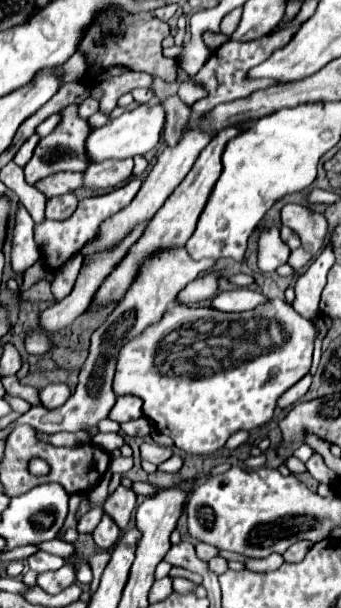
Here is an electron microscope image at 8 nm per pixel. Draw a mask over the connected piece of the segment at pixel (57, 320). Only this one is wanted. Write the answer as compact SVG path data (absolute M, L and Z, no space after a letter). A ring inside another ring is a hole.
M149 220L147 222L141 222L141 224L137 224L121 242L117 242L117 244L113 244L113 248L107 248L105 252L95 252L95 254L89 254L89 256L83 256L83 264L81 264L81 272L79 272L79 276L77 276L77 282L75 282L75 286L73 286L73 290L71 290L71 294L65 298L65 300L61 300L61 302L57 302L55 306L51 306L51 308L47 308L43 314L41 314L41 326L43 326L43 330L45 332L53 332L53 330L61 330L63 326L67 326L67 324L71 324L79 314L83 314L87 308L89 308L89 304L91 304L91 300L93 300L93 296L95 296L95 292L99 290L99 286L101 286L101 282L113 272L113 268L125 258L125 254L129 252L129 248L141 238L141 234L145 232L145 228L147 228L147 224L149 224Z

